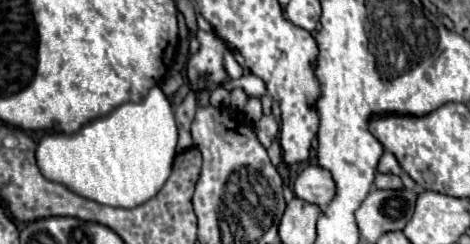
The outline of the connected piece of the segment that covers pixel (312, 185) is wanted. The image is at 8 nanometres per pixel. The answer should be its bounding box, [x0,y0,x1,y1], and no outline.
[294,165,334,207]

